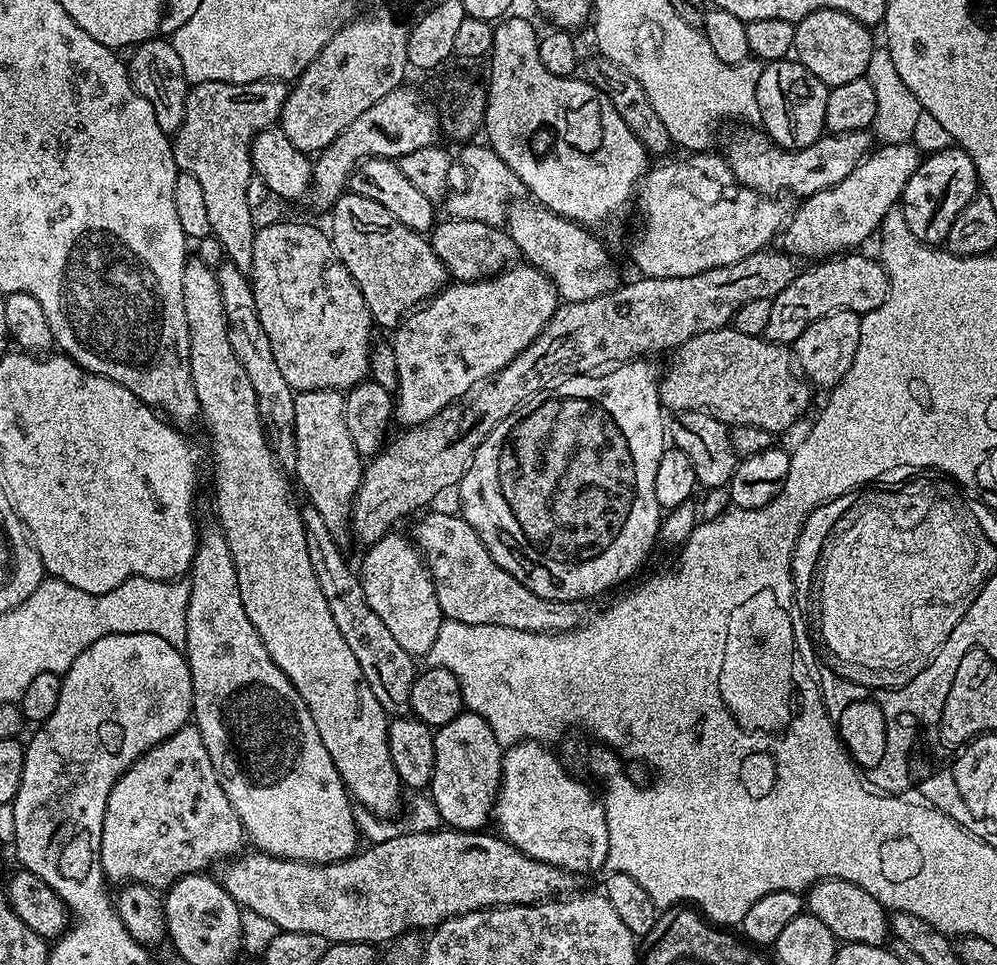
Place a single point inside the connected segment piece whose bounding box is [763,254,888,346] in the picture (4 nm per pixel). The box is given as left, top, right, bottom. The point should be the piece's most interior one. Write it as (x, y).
(845, 282)

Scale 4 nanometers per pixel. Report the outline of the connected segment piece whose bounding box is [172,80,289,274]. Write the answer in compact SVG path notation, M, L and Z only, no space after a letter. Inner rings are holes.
M259 80L245 84L202 82L189 87L182 126L172 140L172 153L177 169L191 174L202 185L206 198L206 211L214 240L220 243L227 263L238 266L242 273L251 273L254 262L254 238L258 227L252 221L254 210L246 198L246 186L252 177L252 143L262 130L273 127L280 119L280 111L288 97L289 85L282 80Z

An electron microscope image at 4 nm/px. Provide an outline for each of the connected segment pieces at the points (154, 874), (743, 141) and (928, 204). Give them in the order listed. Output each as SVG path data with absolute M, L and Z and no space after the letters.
M189 722L173 736L166 737L161 744L155 744L146 754L139 756L114 782L102 822L100 861L105 877L113 885L144 884L147 888L167 890L175 880L203 873L219 860L228 862L239 857L243 844L246 844L246 833L242 822L234 806L230 806L226 790L222 790L218 782L202 734L195 723Z
M748 126L737 128L740 129L733 134L732 141L728 144L728 152L726 151L728 169L734 174L736 181L745 188L753 188L756 192L765 194L793 192L796 198L813 196L818 194L818 190L826 190L838 182L842 182L842 178L846 178L846 174L850 174L850 170L858 167L861 160L867 157L874 144L873 133L865 130L863 132L847 132L846 134L825 134L818 137L810 146L789 150L773 144L763 131L751 132Z
M947 147L933 156L925 155L921 159L918 170L910 174L910 182L906 182L906 190L902 197L906 226L910 228L914 238L929 246L940 246L947 241L954 218L962 214L966 202L978 195L974 162L961 148Z

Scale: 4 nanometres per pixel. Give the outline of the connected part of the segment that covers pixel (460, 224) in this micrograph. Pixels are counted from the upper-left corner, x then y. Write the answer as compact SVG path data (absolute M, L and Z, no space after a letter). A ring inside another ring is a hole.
M441 219L430 233L430 243L449 277L456 282L487 280L504 271L518 256L514 242L503 227L473 220Z

